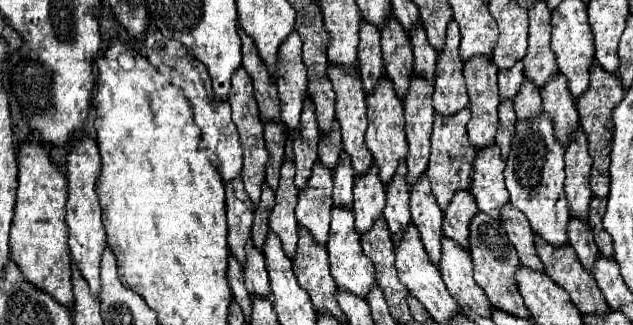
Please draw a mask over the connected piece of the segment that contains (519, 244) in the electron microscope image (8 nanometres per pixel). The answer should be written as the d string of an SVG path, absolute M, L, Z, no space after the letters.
M506 204L500 210L500 224L506 230L508 240L514 244L522 266L528 266L528 268L532 268L536 272L544 270L542 262L540 262L540 258L536 254L534 232L532 232L530 222L526 220L526 216L522 216L522 212L518 212L512 204Z

